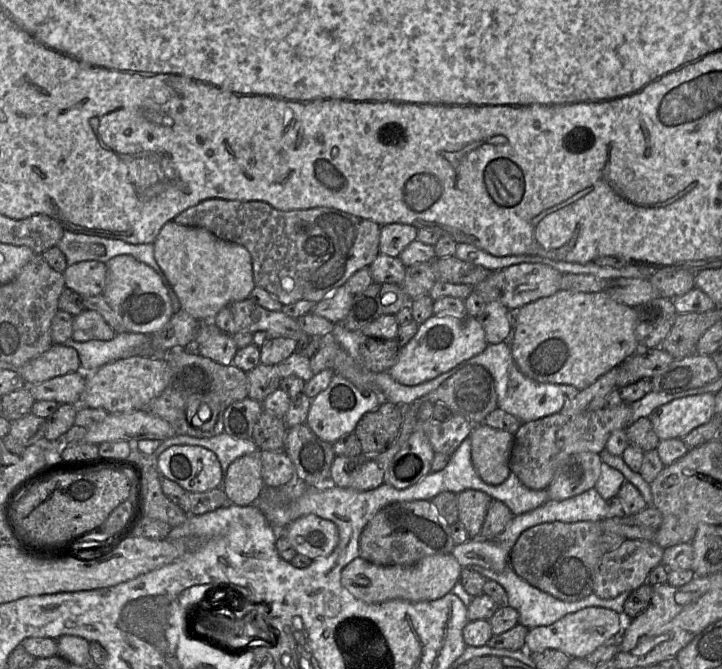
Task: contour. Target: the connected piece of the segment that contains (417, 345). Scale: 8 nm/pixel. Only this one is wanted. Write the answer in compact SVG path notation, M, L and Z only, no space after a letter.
M432 315L418 326L417 333L401 348L395 364L387 371L398 383L415 386L450 371L461 362L482 353L488 342L485 331L476 317Z

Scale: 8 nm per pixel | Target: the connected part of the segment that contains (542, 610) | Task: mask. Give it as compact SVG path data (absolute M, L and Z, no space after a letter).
M472 565L467 567L478 572L479 574L486 577L487 579L490 579L499 583L505 589L507 593L507 597L508 597L507 605L513 607L514 609L518 611L519 624L527 627L528 629L538 627L538 626L551 625L557 620L559 620L560 618L562 618L563 616L570 613L577 612L578 610L581 610L587 607L602 607L602 608L610 609L620 614L623 614L624 603L626 599L628 598L629 594L632 592L632 591L625 591L619 594L617 597L611 598L611 599L603 599L596 596L595 594L591 594L579 601L566 602L558 598L555 598L554 596L546 592L543 592L539 590L538 588L532 586L531 584L527 583L525 580L520 578L510 566L508 566L502 572L495 572L478 565Z

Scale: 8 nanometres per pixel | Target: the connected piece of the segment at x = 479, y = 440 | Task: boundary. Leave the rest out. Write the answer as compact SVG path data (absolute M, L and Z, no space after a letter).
M485 424L474 425L470 434L471 459L481 479L489 485L503 483L511 473L514 435Z

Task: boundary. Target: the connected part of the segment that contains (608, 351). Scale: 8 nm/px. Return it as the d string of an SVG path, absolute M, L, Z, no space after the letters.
M559 290L522 306L517 312L517 326L510 338L513 359L525 376L537 382L568 384L583 390L639 350L635 308L618 303L604 290L594 293Z

